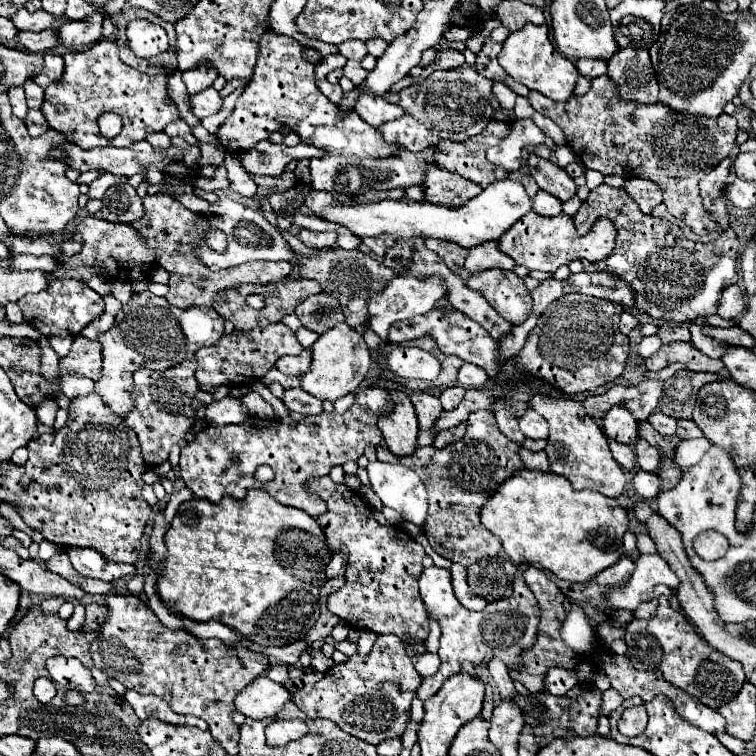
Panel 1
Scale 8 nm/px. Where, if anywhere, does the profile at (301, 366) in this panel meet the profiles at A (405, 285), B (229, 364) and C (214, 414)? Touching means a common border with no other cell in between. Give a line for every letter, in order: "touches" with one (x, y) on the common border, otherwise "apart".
A: apart
B: touches (286, 355)
C: apart

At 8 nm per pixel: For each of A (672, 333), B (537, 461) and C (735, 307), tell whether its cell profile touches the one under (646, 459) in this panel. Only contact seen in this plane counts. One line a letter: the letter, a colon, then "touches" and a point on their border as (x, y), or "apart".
A: apart
B: apart
C: apart

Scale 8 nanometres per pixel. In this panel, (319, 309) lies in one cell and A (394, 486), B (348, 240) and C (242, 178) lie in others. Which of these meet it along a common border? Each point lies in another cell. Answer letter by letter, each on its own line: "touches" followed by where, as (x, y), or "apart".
A: apart
B: apart
C: apart

